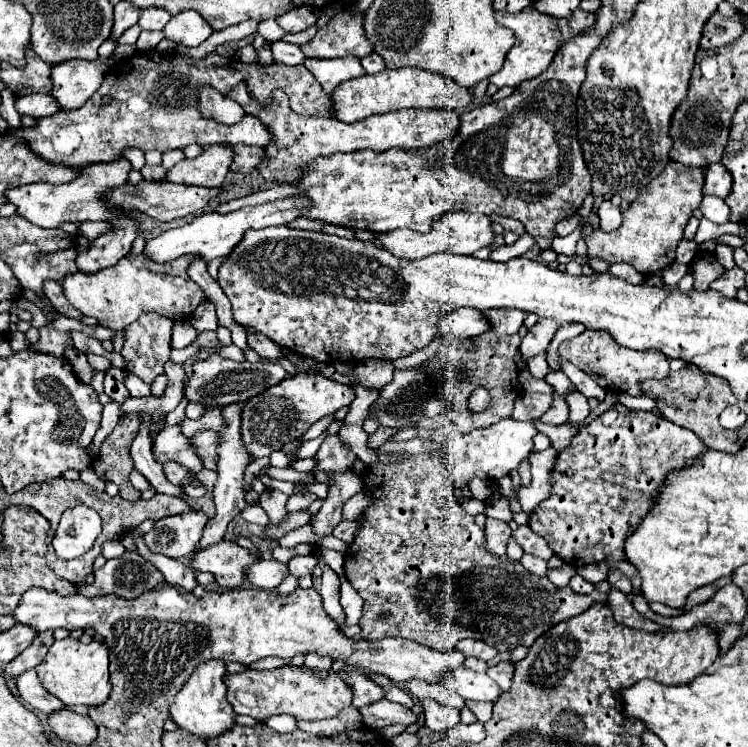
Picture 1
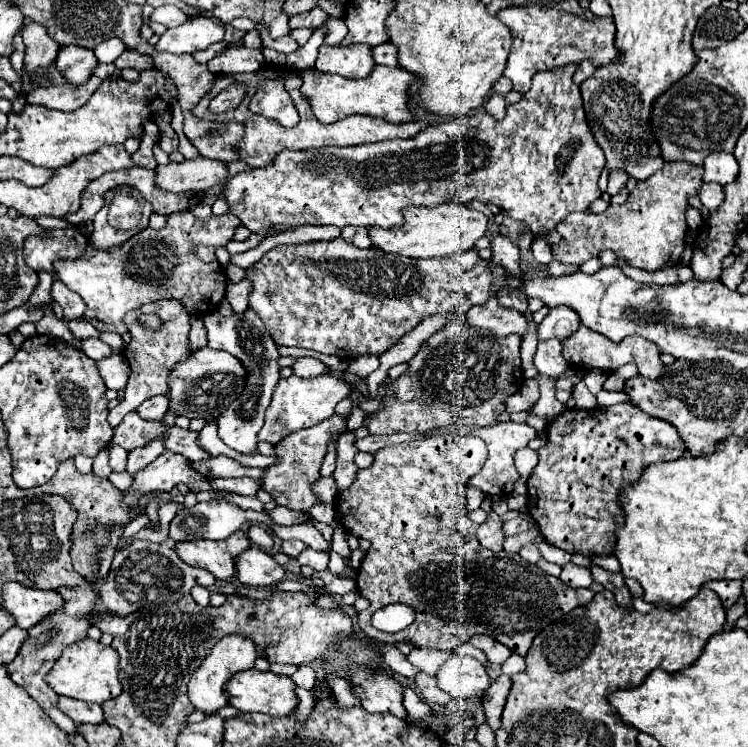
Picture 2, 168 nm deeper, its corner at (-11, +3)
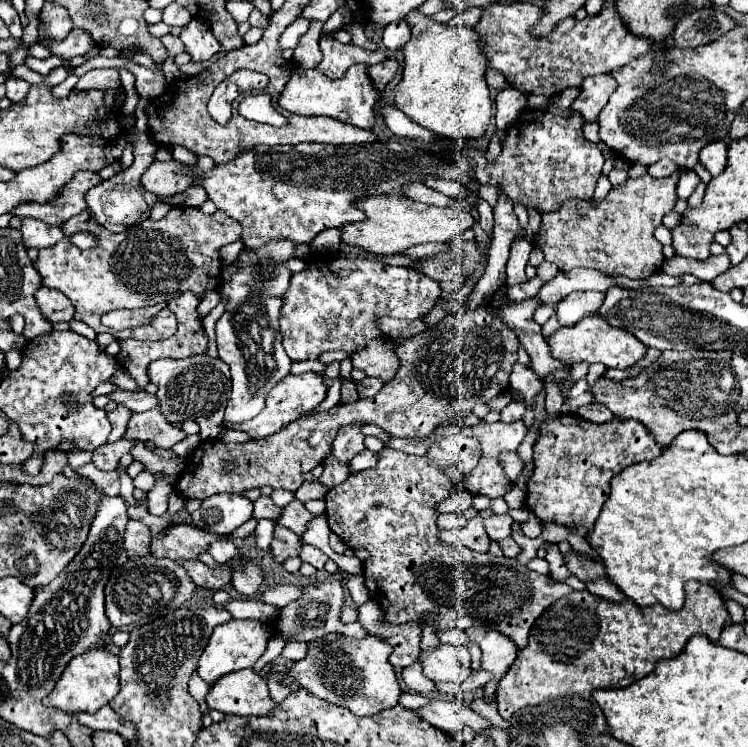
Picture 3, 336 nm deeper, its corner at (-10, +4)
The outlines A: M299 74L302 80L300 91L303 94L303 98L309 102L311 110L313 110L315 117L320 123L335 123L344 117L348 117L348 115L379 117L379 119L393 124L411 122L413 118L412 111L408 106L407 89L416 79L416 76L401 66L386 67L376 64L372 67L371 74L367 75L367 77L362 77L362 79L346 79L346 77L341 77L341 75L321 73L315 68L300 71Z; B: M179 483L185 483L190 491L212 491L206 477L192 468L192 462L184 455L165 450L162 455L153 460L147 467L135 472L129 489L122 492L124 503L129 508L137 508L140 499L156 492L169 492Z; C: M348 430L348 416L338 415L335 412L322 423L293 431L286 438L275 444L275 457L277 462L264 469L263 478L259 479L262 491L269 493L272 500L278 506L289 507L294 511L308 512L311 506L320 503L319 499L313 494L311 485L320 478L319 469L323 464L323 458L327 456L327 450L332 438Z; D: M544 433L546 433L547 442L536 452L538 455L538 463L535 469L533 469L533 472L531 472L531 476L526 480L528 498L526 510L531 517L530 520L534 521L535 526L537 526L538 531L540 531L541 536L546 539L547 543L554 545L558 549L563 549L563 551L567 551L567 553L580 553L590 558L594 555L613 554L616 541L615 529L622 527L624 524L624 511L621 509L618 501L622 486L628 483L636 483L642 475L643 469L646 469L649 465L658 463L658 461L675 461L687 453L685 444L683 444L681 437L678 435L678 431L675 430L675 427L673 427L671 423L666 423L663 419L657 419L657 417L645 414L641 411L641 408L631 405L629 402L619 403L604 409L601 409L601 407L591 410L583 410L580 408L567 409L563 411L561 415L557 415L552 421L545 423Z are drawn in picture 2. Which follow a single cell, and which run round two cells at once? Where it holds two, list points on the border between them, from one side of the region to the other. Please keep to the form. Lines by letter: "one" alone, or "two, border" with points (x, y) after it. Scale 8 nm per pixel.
A: one
B: one
C: one
D: one

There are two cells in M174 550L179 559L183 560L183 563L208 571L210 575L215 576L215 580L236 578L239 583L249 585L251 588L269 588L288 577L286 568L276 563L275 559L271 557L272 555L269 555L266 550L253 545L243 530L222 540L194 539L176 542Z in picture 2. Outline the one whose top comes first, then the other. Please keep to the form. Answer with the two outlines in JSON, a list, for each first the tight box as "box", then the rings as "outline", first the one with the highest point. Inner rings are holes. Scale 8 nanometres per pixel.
[{"box":[174,530,252,580],"outline":[[[240,530],[222,540],[176,542],[174,550],[186,565],[208,571],[215,580],[228,580],[235,575],[235,557],[252,545],[247,534]]]},{"box":[235,545,288,588],"outline":[[[252,545],[235,557],[235,575],[243,585],[251,588],[273,587],[288,577],[284,566],[276,563],[266,550]]]}]

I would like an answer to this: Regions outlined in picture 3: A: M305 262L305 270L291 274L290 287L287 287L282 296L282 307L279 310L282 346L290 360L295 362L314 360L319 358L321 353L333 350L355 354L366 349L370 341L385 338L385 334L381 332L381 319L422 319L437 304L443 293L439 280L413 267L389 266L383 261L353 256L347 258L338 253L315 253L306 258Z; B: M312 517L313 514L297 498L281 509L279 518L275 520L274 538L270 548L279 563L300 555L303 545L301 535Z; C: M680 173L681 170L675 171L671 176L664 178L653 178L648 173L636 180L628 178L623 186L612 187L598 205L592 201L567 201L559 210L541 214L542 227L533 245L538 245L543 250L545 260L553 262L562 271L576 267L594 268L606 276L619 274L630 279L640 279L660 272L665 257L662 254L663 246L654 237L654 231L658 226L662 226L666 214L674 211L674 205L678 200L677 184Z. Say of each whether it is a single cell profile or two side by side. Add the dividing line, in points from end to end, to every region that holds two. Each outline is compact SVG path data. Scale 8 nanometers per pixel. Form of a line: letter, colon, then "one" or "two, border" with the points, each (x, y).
A: one
B: two, border (276, 525), (288, 527), (300, 537)
C: one

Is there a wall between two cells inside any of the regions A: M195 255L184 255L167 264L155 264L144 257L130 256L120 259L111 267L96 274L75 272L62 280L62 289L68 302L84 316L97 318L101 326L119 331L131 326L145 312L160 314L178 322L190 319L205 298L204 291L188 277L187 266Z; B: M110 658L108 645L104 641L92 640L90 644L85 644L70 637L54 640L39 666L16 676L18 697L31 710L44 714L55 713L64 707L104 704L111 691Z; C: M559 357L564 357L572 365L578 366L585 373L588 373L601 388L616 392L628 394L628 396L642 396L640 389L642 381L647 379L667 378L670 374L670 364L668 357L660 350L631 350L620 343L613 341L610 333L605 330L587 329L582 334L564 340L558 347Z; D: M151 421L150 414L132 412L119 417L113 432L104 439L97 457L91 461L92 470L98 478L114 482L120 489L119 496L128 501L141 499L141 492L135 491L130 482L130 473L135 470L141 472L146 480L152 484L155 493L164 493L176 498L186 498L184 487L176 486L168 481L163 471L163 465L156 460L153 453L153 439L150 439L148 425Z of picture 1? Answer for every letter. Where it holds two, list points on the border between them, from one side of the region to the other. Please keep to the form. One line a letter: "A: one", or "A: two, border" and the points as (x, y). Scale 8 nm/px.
A: one
B: two, border (35, 669), (41, 685), (55, 695), (65, 706)
C: one
D: two, border (141, 413), (139, 429), (129, 447), (135, 468)

